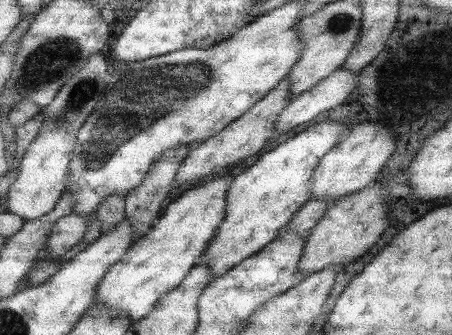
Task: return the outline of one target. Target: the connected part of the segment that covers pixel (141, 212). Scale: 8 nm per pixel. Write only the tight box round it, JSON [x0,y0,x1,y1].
[124,147,189,238]

